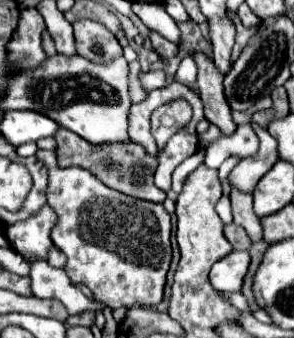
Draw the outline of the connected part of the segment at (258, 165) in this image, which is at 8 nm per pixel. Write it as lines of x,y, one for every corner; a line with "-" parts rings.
252,123
252,129
256,131
260,139
258,153
238,161
238,165
228,175
228,185
240,193
252,193
256,183
262,179
262,175
270,171
270,167
278,161
276,159
276,141
270,137
270,133
256,123

